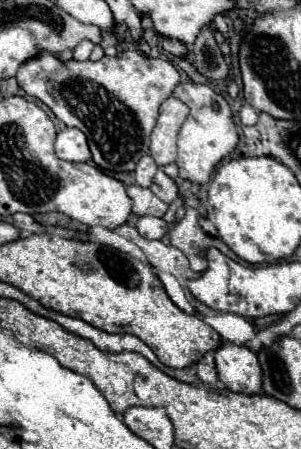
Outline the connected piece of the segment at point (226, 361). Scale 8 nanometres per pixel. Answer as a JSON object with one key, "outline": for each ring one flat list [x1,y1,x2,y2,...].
{"outline":[[223,342,223,346,215,352,215,364,219,380,231,392,247,396,255,396,261,392,263,374,255,352,247,350,245,346]]}

